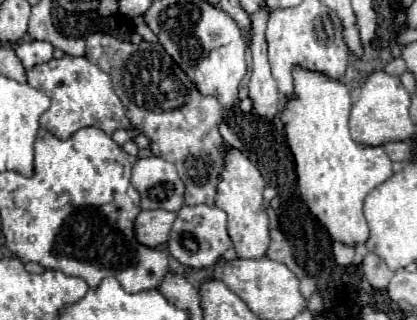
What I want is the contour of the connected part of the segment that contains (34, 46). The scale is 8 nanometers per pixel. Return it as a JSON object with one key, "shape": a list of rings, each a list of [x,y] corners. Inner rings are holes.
{"shape":[[[22,41],[16,47],[16,55],[20,57],[20,61],[26,69],[30,69],[38,63],[50,61],[52,53],[54,53],[54,47],[48,41]]]}

